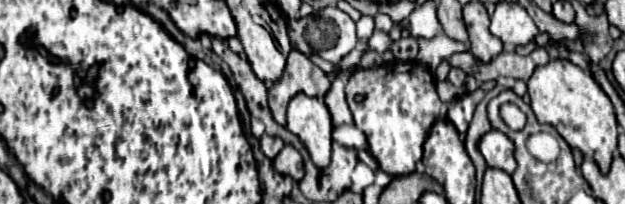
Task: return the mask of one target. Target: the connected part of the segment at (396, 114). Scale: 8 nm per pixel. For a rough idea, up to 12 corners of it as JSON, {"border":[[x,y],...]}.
{"border":[[392,61],[348,77],[368,151],[414,173],[442,101],[434,73]]}

